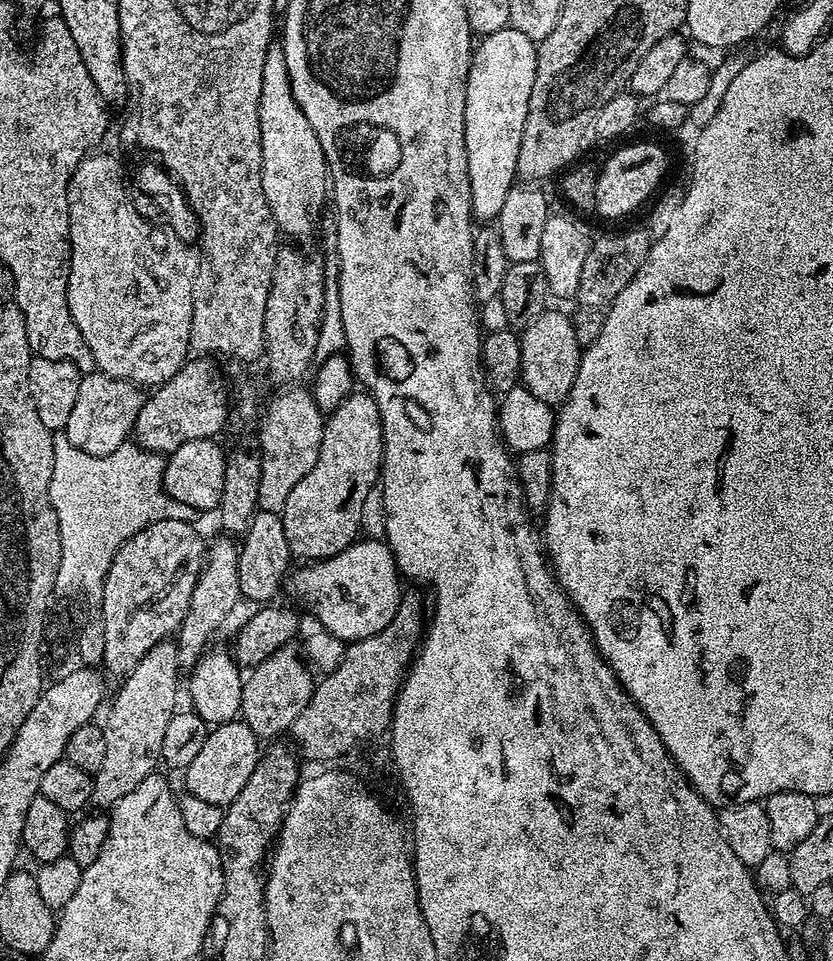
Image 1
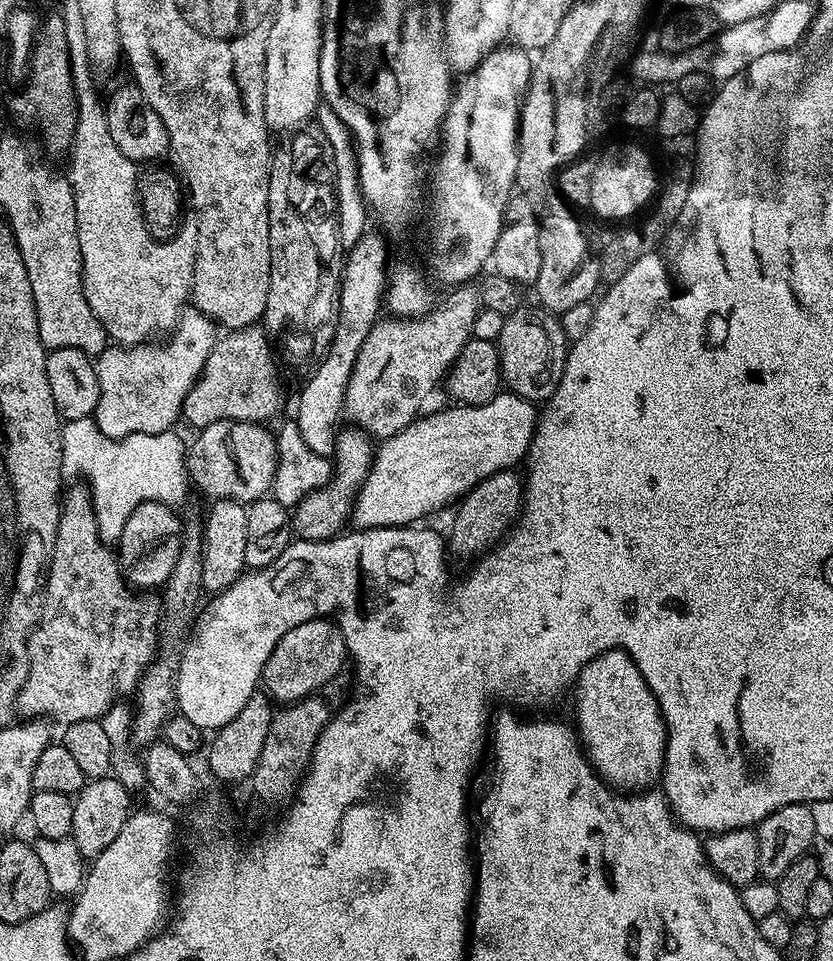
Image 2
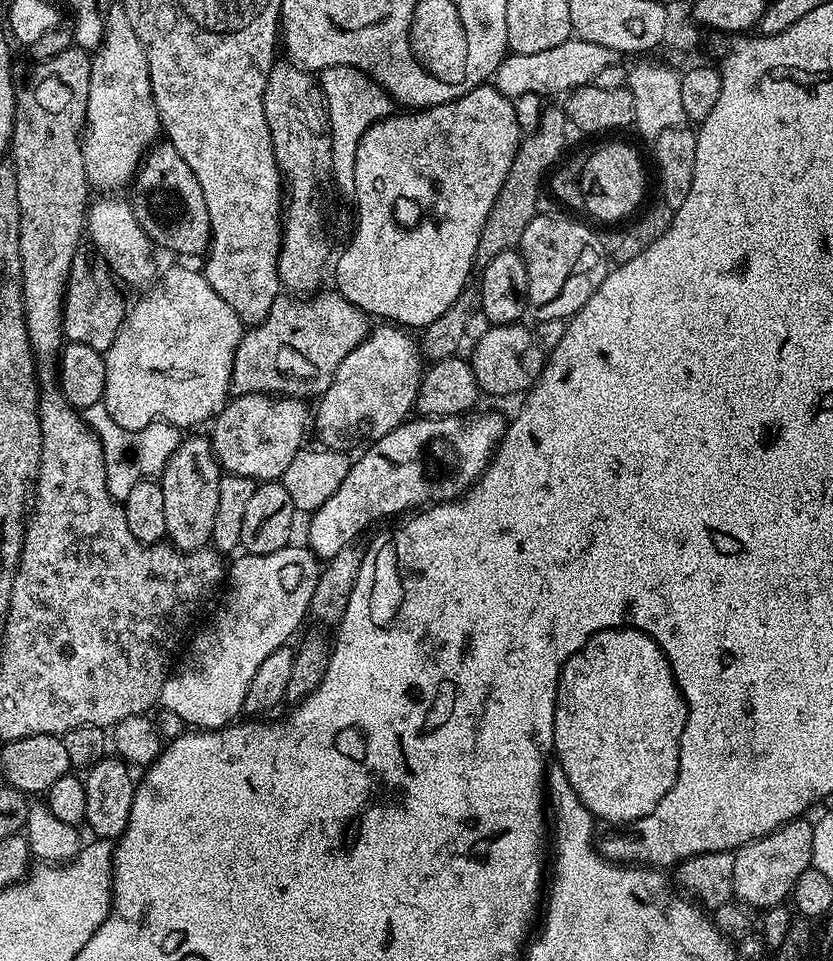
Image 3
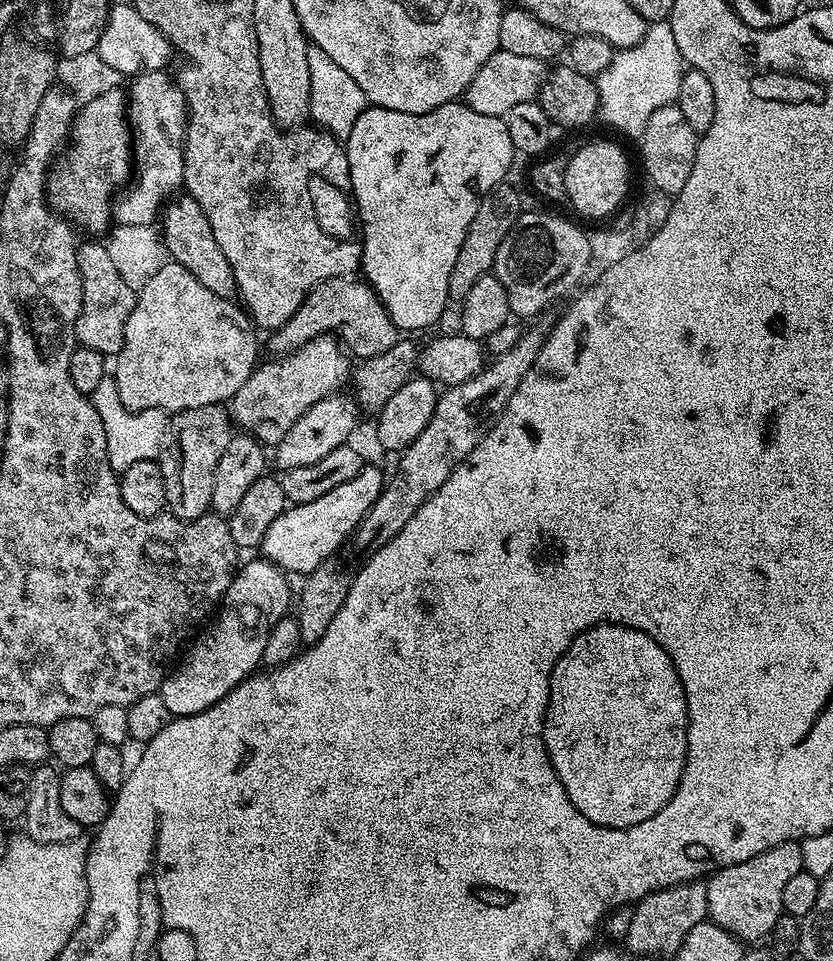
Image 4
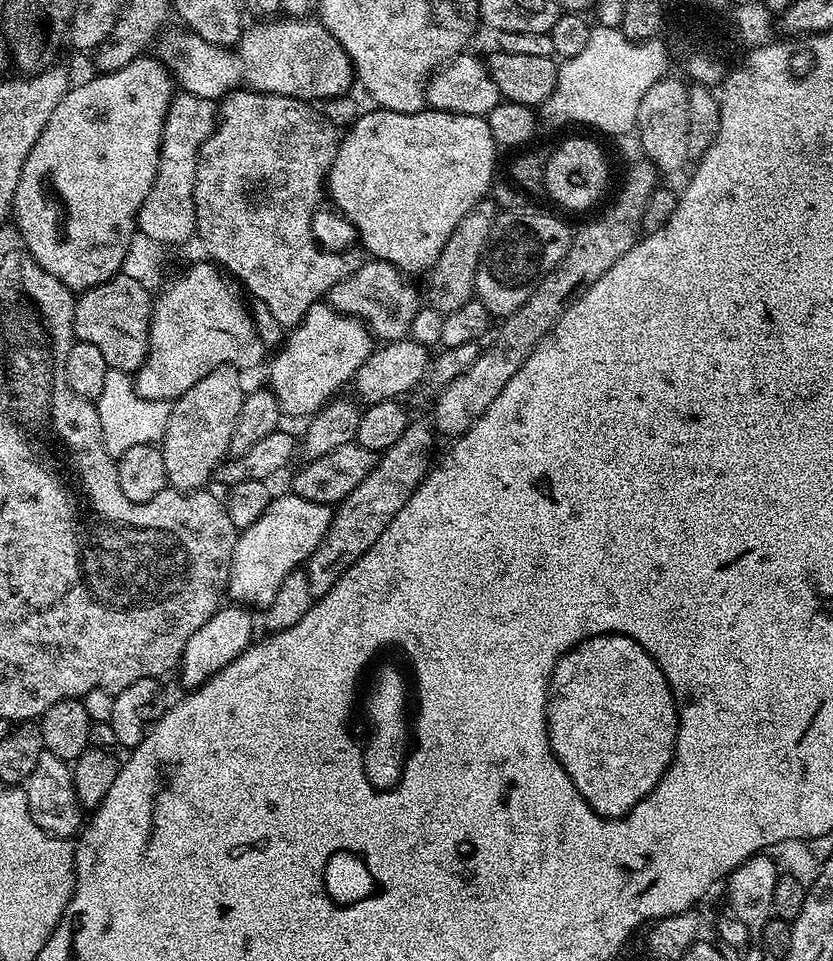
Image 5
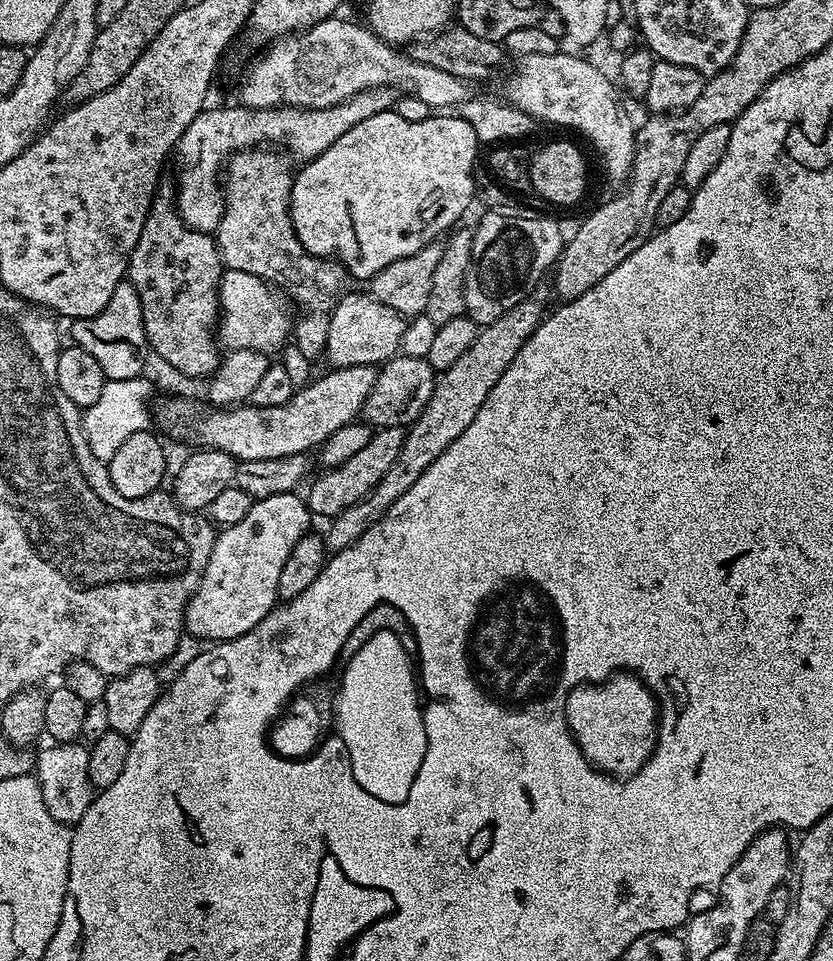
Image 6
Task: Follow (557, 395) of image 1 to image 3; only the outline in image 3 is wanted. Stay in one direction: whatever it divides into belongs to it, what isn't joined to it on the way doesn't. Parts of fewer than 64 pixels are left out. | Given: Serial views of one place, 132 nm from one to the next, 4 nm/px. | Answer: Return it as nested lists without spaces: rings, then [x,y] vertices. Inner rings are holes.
[[[523,323],[497,324],[489,326],[471,345],[470,363],[474,378],[481,393],[487,396],[516,396],[527,393],[540,377],[546,363],[546,352],[536,339],[531,327],[523,328]]]

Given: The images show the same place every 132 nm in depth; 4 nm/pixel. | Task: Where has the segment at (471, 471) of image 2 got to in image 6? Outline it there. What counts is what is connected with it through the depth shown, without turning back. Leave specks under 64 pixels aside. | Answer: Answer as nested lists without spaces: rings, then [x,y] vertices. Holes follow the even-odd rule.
[[[296,492],[274,494],[271,498],[253,500],[250,514],[242,518],[242,522],[234,522],[234,526],[223,529],[214,542],[214,550],[210,550],[210,562],[196,587],[195,594],[184,611],[184,632],[197,636],[204,642],[233,640],[258,626],[266,614],[270,614],[278,603],[278,577],[282,575],[282,565],[290,558],[290,550],[298,543],[298,538],[309,535],[308,528],[314,523],[314,517],[308,510],[303,495]]]

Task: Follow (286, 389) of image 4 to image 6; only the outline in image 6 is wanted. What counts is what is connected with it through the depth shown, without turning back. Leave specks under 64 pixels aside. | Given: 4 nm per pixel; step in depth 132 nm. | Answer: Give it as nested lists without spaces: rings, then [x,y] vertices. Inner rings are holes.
[[[353,290],[336,301],[328,316],[328,337],[324,356],[332,368],[346,366],[383,366],[400,352],[404,333],[405,317],[400,316],[390,306],[378,302],[367,291]]]

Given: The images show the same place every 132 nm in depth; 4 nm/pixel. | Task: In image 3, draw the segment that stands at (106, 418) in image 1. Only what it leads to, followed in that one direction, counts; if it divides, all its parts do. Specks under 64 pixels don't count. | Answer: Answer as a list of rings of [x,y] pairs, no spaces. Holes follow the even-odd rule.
[[[168,268],[165,272],[163,269],[159,279],[144,294],[133,308],[131,305],[125,311],[122,326],[104,353],[106,390],[102,402],[118,426],[135,432],[157,422],[173,424],[181,430],[195,429],[192,428],[195,424],[207,425],[230,399],[234,354],[244,337],[245,325],[214,294],[214,286],[197,269],[196,272],[192,268]]]

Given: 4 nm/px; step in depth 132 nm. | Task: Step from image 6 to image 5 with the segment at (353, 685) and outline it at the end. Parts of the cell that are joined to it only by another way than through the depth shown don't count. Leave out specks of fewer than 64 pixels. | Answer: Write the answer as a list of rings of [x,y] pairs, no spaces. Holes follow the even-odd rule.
[[[384,668],[377,674],[368,696],[368,720],[372,723],[372,733],[368,745],[365,743],[362,748],[364,772],[374,788],[395,788],[410,751],[410,720],[404,717],[404,676],[398,669]]]

